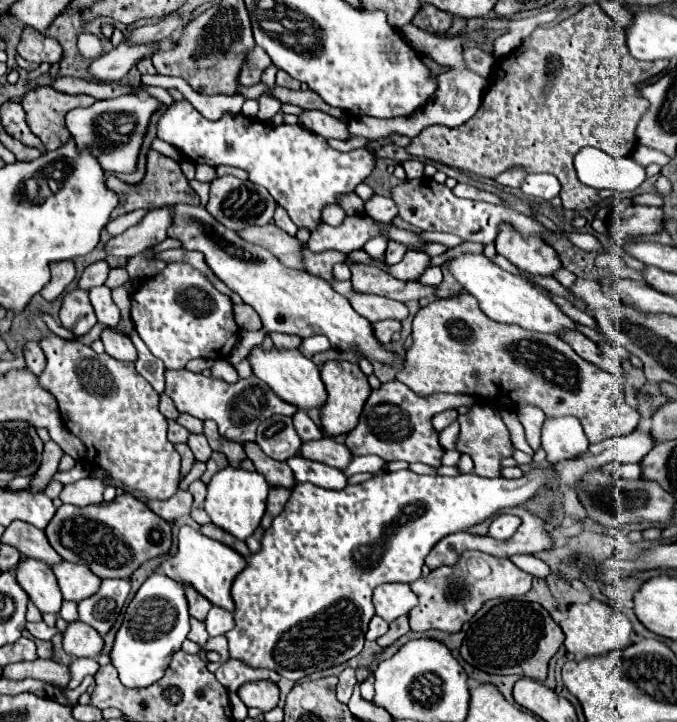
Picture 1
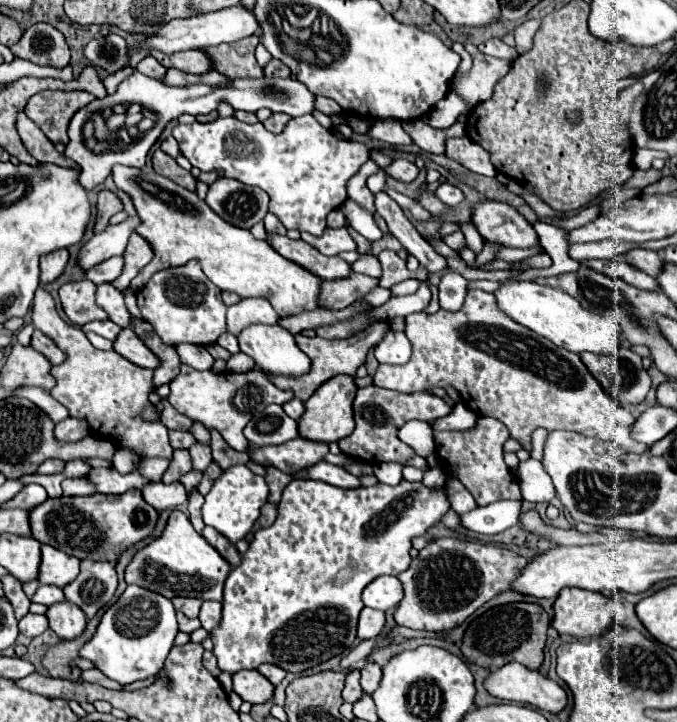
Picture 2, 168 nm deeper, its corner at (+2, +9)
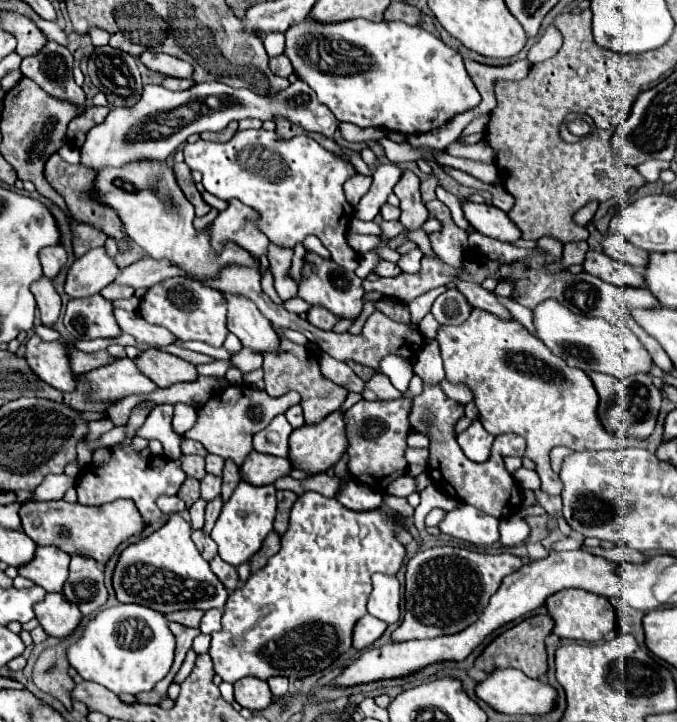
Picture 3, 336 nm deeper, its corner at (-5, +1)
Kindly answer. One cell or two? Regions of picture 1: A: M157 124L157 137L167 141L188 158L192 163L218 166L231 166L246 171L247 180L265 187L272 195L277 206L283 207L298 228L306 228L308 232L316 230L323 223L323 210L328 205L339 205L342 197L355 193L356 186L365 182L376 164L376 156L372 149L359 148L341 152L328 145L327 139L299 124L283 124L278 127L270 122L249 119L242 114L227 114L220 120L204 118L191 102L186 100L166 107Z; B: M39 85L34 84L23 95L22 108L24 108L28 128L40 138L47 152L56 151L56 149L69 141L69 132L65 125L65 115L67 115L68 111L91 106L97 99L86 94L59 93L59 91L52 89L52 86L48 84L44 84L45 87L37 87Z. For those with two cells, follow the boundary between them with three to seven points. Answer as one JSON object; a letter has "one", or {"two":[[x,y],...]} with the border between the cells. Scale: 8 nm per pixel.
{"A":"one","B":"one"}

